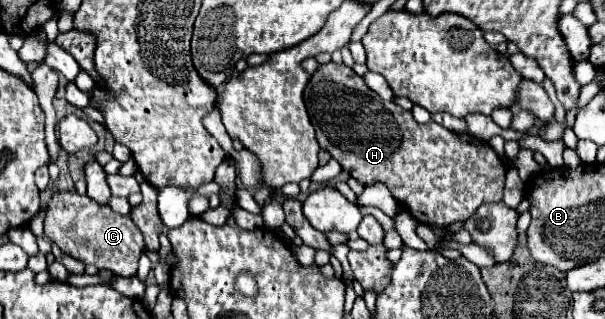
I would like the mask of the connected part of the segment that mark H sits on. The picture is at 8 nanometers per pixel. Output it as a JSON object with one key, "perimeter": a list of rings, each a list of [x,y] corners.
{"perimeter":[[[334,62],[322,64],[310,78],[304,90],[304,100],[310,120],[316,128],[320,148],[330,152],[330,156],[342,166],[342,170],[350,172],[350,176],[356,178],[362,186],[372,186],[376,182],[386,184],[396,202],[400,202],[418,224],[448,228],[454,222],[468,220],[468,216],[472,216],[472,212],[476,212],[476,208],[480,208],[484,202],[502,200],[506,168],[488,142],[478,140],[470,134],[450,132],[436,122],[420,126],[412,118],[412,112],[402,110],[394,102],[386,102],[378,94],[374,94],[364,84],[362,76],[358,76],[352,68]]]}

